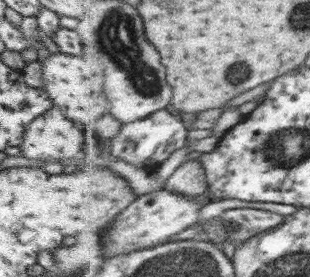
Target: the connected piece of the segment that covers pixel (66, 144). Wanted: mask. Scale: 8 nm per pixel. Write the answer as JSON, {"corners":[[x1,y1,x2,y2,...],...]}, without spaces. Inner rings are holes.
{"corners":[[50,108,47,113,38,116,26,127,23,143,19,149,22,151,22,157,30,160,77,164,80,162,86,140,88,137,85,136,80,125,66,118,58,108]]}

